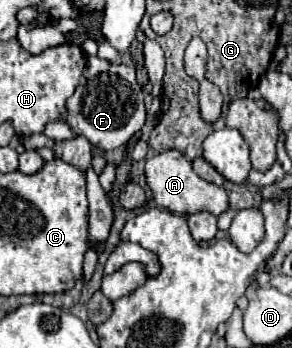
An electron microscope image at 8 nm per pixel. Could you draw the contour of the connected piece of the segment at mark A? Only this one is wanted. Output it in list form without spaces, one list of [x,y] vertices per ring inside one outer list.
[[[172,149],[172,151],[164,151],[164,153],[148,157],[146,167],[144,167],[144,175],[146,175],[148,187],[152,189],[156,205],[170,209],[172,213],[192,215],[192,213],[198,213],[198,211],[208,211],[212,215],[220,215],[222,211],[228,209],[226,191],[222,187],[214,185],[214,183],[200,179],[192,171],[192,163],[180,151]]]

